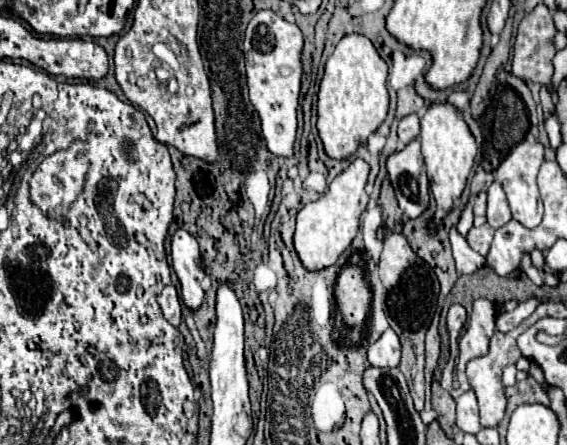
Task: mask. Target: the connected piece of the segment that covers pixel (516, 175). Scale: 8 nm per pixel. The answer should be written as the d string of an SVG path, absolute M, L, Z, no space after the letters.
M527 138L519 146L515 146L507 154L507 158L501 162L501 166L497 168L497 182L501 182L501 186L507 194L511 214L515 220L519 220L527 228L535 228L543 216L543 202L541 202L537 182L535 182L541 164L543 164L543 146L537 140L528 140Z

